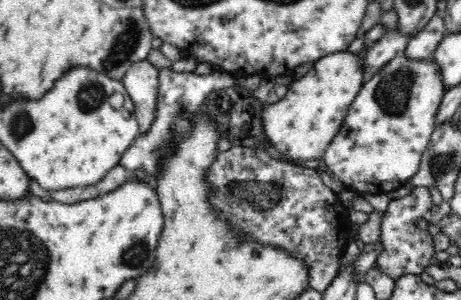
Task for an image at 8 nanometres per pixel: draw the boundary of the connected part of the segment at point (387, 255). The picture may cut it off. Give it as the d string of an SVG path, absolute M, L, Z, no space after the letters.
M414 187L407 196L389 202L380 223L382 250L375 265L391 279L396 280L409 273L421 275L425 267L434 262L434 238L427 230L432 207L431 194L425 187Z

